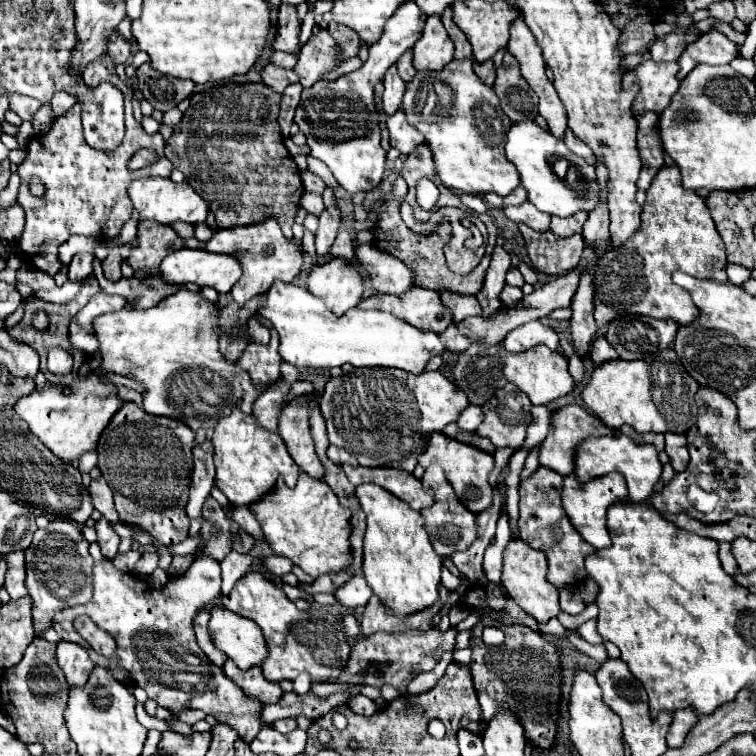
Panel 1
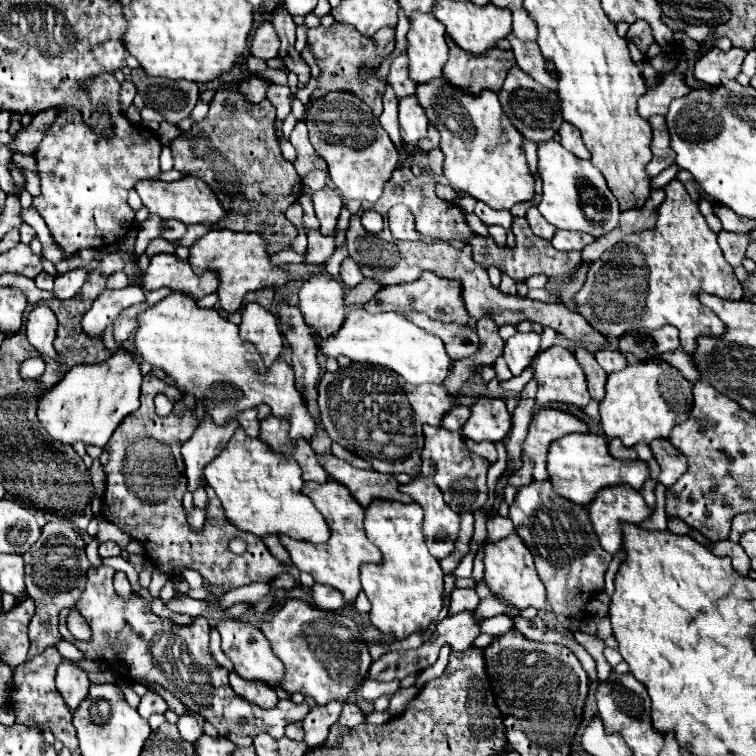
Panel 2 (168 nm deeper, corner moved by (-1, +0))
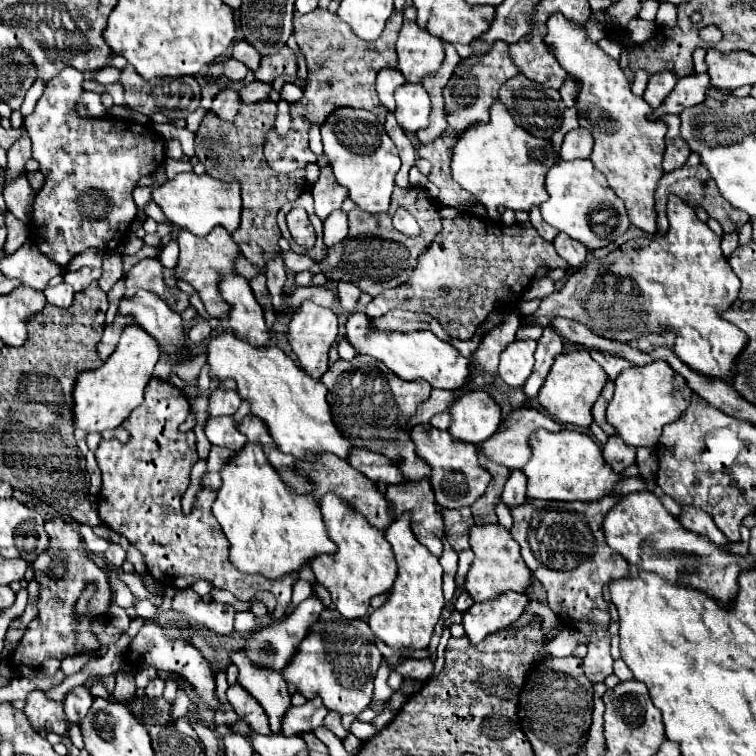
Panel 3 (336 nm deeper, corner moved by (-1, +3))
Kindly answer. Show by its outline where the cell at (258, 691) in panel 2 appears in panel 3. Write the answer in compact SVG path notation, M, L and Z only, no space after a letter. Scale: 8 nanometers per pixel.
M233 685L227 689L227 701L235 709L235 713L251 727L253 733L271 735L271 729L267 725L267 715L263 713L263 709L259 709L257 701L241 685Z

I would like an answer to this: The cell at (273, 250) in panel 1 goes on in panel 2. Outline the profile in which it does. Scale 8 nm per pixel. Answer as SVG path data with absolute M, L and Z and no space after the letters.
M209 230L203 238L199 238L191 246L191 264L195 272L217 270L221 284L219 284L219 304L225 312L237 312L241 308L243 296L247 292L255 292L261 288L279 290L287 284L289 272L281 266L271 264L271 256L267 252L267 242L257 232L233 232L233 230Z

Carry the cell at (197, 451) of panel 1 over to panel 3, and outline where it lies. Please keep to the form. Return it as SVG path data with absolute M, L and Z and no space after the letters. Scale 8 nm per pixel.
M233 379L223 381L217 391L209 399L209 415L211 417L221 417L221 415L231 415L239 409L241 397L237 395L237 387Z

